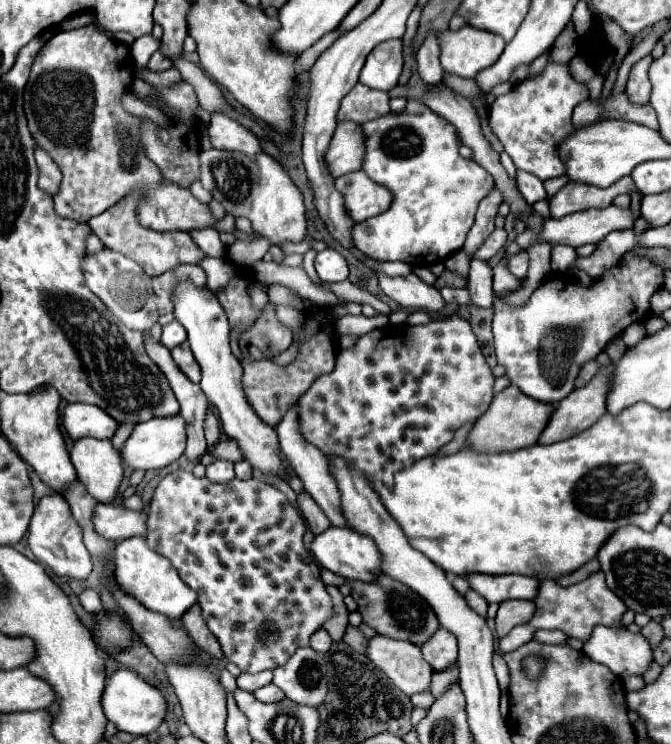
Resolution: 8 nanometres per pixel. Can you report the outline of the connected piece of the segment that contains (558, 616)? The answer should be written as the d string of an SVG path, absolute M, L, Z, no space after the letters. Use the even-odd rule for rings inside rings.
M594 572L586 580L582 580L578 584L572 584L572 586L566 586L566 588L560 586L558 582L542 580L532 602L536 606L534 616L530 618L530 622L512 628L504 638L500 638L500 642L498 642L500 652L512 652L512 650L516 650L518 646L522 646L528 640L532 640L534 632L540 630L540 628L562 630L566 636L582 640L582 642L588 640L588 636L592 634L594 626L598 626L598 624L608 626L608 628L610 626L612 628L624 628L622 626L622 614L626 612L626 604L614 592L608 590L602 572Z

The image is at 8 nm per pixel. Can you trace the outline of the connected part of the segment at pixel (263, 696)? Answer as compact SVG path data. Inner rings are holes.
M268 684L268 686L262 686L260 690L256 690L254 696L260 702L278 702L284 698L284 692L280 692L280 688L276 688L274 684Z

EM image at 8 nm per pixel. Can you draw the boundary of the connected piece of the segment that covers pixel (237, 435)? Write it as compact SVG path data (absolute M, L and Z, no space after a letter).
M186 280L178 284L174 290L174 316L186 328L194 358L202 368L200 388L208 396L208 402L216 406L222 430L230 440L238 444L242 460L246 460L252 466L252 470L260 470L264 476L274 476L278 480L290 476L280 458L276 430L264 424L260 416L256 416L256 412L252 410L252 406L244 396L242 366L230 350L230 324L218 298L208 288L196 288L190 280Z

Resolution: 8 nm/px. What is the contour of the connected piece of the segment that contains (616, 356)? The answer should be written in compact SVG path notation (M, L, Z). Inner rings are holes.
M620 338L613 339L606 347L605 351L612 361L619 360L626 351L626 347L622 344Z

